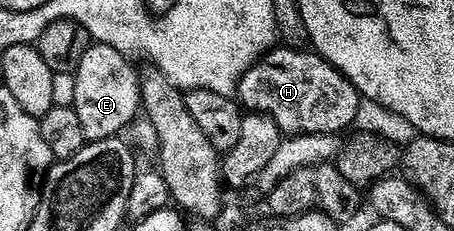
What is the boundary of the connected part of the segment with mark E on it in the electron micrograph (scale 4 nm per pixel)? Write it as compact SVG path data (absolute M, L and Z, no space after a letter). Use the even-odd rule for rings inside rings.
M93 42L87 52L83 52L83 60L79 60L73 71L75 96L72 107L88 141L97 142L101 138L120 135L121 129L139 114L141 78L133 71L133 66L130 59L102 42Z

